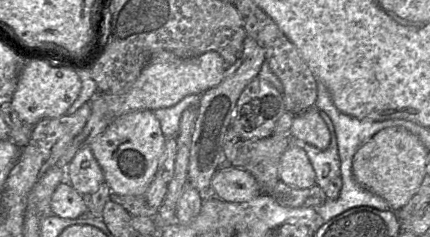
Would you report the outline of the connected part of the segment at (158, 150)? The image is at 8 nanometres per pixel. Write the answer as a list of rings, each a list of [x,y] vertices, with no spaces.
[[[139,110],[114,118],[90,148],[100,165],[111,193],[135,196],[146,191],[164,152],[166,137],[153,111]]]

